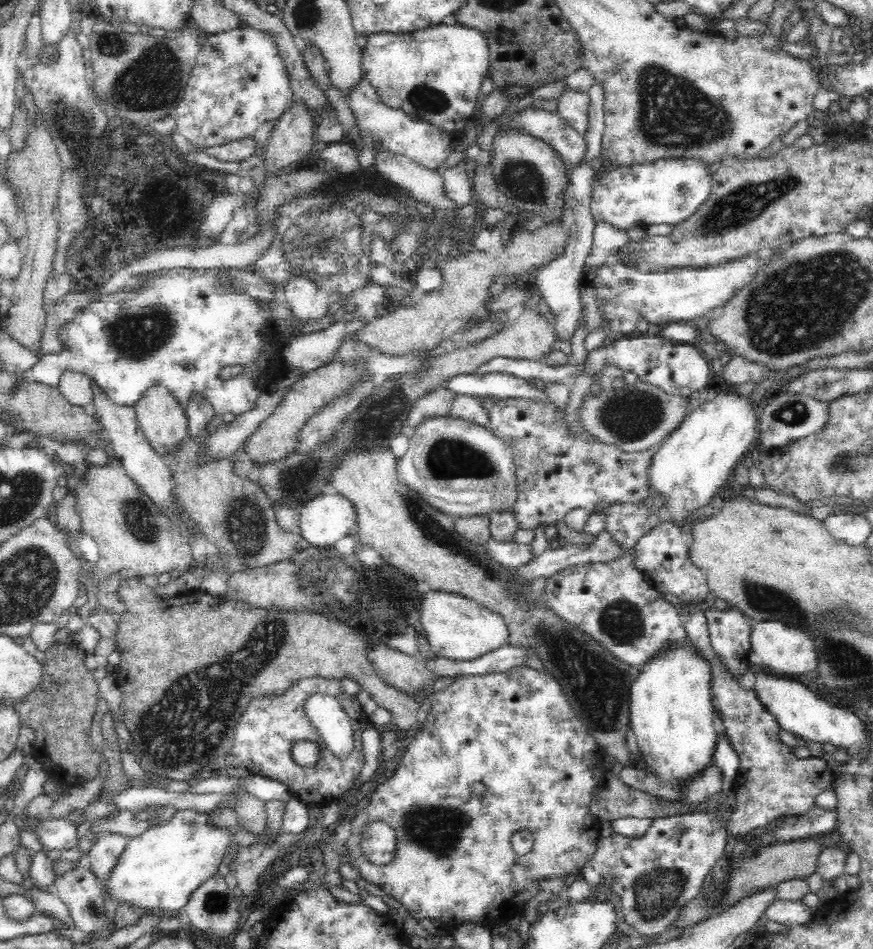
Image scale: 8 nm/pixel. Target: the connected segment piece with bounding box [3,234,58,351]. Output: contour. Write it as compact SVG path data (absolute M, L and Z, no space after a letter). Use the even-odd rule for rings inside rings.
M27 234L28 249L23 257L21 271L14 280L13 295L10 297L12 306L8 309L6 317L8 324L3 328L8 336L11 336L28 350L37 351L40 348L41 338L45 327L46 314L43 306L43 292L47 280L53 272L53 256L56 250L56 234Z

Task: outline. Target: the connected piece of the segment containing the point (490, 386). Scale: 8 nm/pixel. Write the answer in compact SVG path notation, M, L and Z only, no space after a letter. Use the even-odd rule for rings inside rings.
M495 372L480 375L478 373L457 374L455 377L443 382L441 388L456 392L458 395L496 396L506 398L527 398L528 400L546 399L546 393L532 387L526 379L514 375Z

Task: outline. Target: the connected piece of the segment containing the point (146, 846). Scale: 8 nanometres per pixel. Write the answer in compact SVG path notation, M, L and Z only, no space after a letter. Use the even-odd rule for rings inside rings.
M190 809L177 810L170 822L166 821L166 824L162 824L162 826L154 824L154 828L150 827L140 835L128 839L110 877L105 880L104 894L115 898L120 904L140 908L142 912L150 912L150 910L182 911L191 892L194 892L201 882L207 881L207 878L218 874L220 860L222 860L222 856L226 856L224 852L230 844L234 846L232 836L230 836L230 828L224 827L224 830L222 828L218 830L208 820L206 813L200 814L200 811Z

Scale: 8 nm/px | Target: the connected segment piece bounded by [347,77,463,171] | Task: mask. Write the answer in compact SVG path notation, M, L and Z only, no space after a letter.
M364 77L348 92L347 102L364 141L363 151L358 155L359 164L363 169L376 164L375 152L378 149L386 149L392 154L407 156L429 170L441 170L446 158L454 152L455 146L458 146L463 136L460 131L448 132L436 125L416 120L402 109L384 105L377 96L376 89Z

